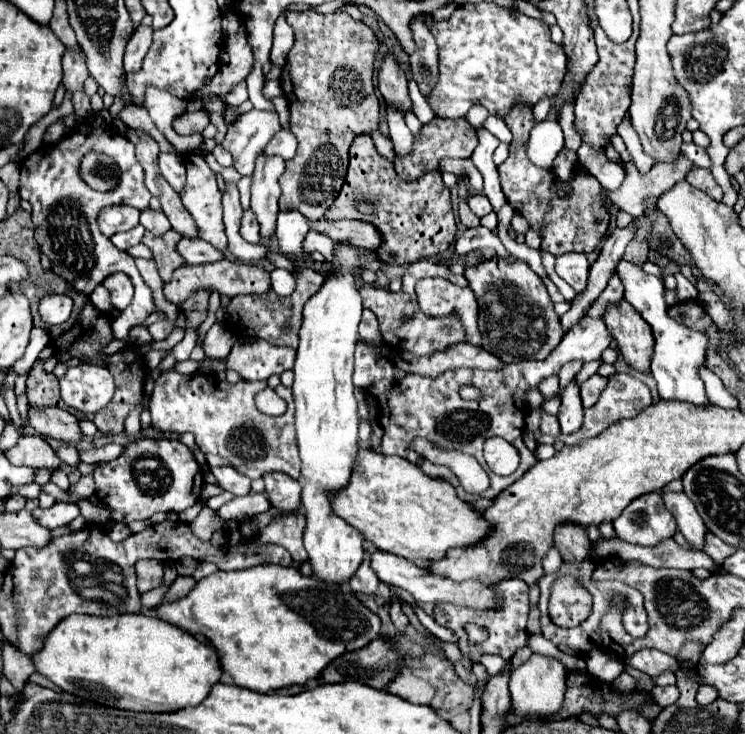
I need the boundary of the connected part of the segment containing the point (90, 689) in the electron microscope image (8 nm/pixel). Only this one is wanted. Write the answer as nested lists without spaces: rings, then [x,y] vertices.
[[[69,614],[43,638],[43,648],[31,654],[35,670],[55,682],[61,690],[103,706],[135,712],[175,712],[185,706],[197,706],[219,680],[221,666],[217,652],[201,644],[189,632],[145,614],[119,614],[111,618]]]

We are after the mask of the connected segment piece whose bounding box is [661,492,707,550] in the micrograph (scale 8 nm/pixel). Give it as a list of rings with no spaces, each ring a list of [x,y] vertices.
[[[661,492],[665,508],[675,516],[679,530],[687,538],[693,550],[703,548],[703,536],[705,536],[705,524],[701,522],[701,516],[697,514],[697,508],[693,502],[689,502],[689,496],[685,492]]]

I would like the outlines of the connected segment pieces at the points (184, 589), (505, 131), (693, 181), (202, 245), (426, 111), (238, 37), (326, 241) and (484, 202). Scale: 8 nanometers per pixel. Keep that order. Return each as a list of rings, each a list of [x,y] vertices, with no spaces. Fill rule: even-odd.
[[[177,576],[177,580],[171,584],[171,590],[165,594],[163,600],[181,598],[181,596],[185,596],[193,586],[195,586],[195,578],[193,578],[193,576]]]
[[[489,116],[487,118],[487,122],[485,122],[485,128],[491,132],[491,134],[495,134],[501,142],[511,142],[511,130],[507,128],[507,124],[501,120],[501,118],[493,118],[493,116]]]
[[[693,168],[687,178],[685,178],[691,186],[703,190],[705,194],[709,194],[713,200],[723,200],[723,190],[721,186],[717,186],[717,182],[713,182],[713,176],[709,174],[709,170],[705,168]]]
[[[181,238],[177,244],[177,252],[187,264],[209,264],[209,262],[217,262],[223,258],[223,254],[217,248],[213,248],[201,238],[197,240]]]
[[[413,78],[409,80],[409,96],[411,96],[411,100],[413,100],[413,114],[415,114],[423,124],[429,124],[429,122],[435,118],[435,114],[433,114],[433,110],[429,108],[429,104],[425,104],[425,98],[423,98],[423,94],[419,92],[419,86],[417,86],[417,82],[413,82]]]
[[[225,10],[223,12],[223,32],[225,32],[226,51],[229,54],[229,64],[221,66],[219,72],[197,90],[197,94],[191,94],[193,100],[223,100],[233,86],[243,82],[251,70],[251,48],[247,44],[247,34],[245,26],[235,10]]]
[[[309,230],[309,234],[303,240],[303,248],[305,252],[321,252],[325,256],[324,268],[320,273],[327,275],[333,268],[331,268],[331,261],[333,261],[333,240],[325,234],[325,232],[317,232],[317,230]]]
[[[473,194],[473,196],[467,200],[467,204],[469,204],[471,212],[477,214],[479,218],[483,218],[485,214],[491,212],[491,204],[489,204],[487,196],[483,196],[483,194]]]

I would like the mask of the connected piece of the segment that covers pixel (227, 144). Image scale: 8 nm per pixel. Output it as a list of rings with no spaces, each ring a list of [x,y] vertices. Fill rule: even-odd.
[[[249,110],[235,124],[229,126],[223,148],[231,152],[233,166],[241,176],[253,174],[255,160],[263,154],[269,140],[281,130],[279,114]]]

